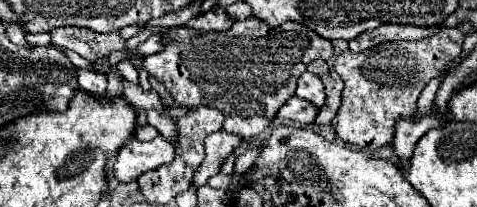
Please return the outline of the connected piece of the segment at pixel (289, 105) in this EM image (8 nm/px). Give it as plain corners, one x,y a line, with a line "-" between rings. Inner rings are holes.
292,96
278,112
278,118
282,120
292,120
292,122
300,122
300,124
310,124
314,120
314,116
318,114
318,108
308,104
308,100
304,102
298,96

